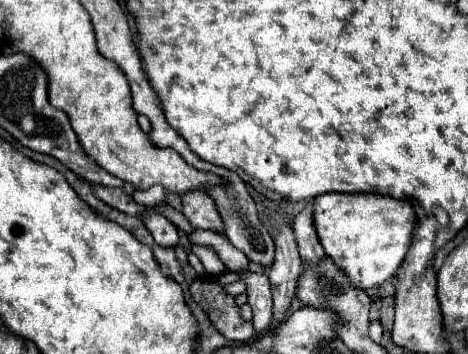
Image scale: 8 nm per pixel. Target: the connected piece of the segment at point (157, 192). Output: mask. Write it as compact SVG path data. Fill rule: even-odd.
M155 185L149 190L135 190L133 199L147 207L153 207L156 204L166 203L166 191L161 185Z

